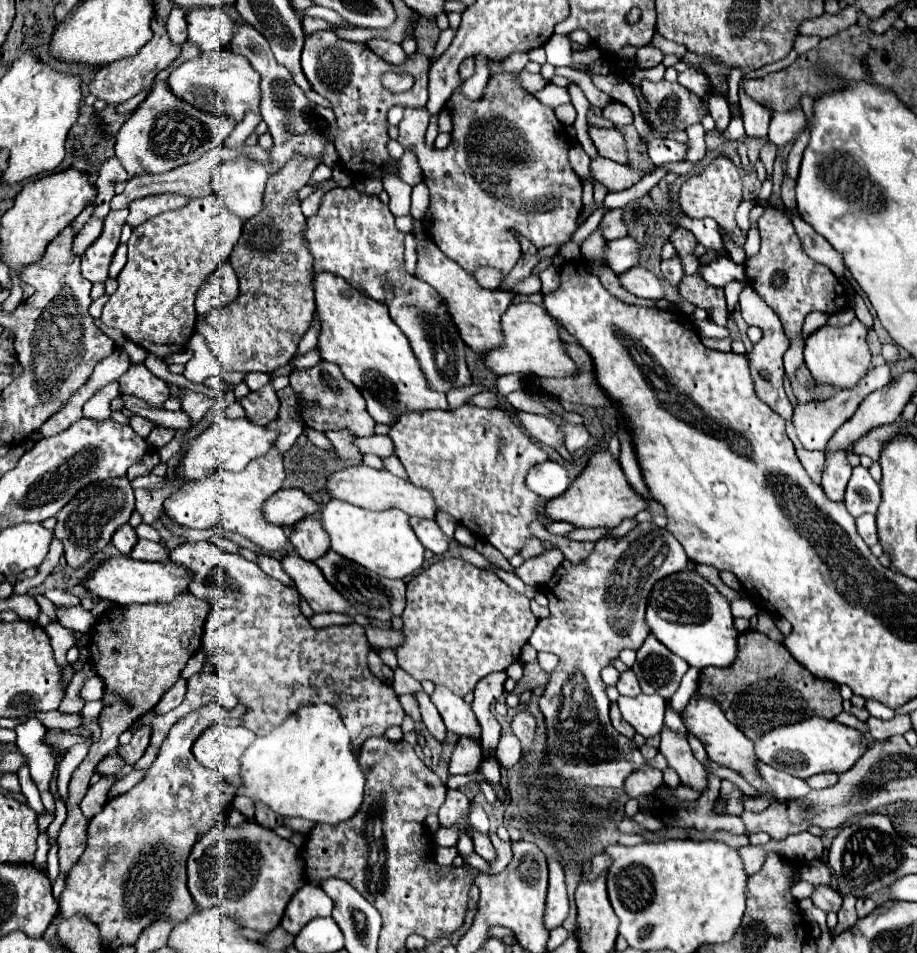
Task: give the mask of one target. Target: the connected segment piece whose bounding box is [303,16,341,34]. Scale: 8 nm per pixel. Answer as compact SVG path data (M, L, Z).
M305 16L303 18L303 30L305 30L305 34L313 34L313 32L317 32L317 30L333 30L333 28L341 28L339 24L333 24L333 22L327 22L327 20L323 20L323 18L311 18L311 16Z

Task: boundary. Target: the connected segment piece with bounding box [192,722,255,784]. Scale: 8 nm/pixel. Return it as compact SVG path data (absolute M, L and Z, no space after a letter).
M217 722L195 741L192 753L205 768L219 770L219 774L231 784L231 772L239 772L237 760L253 740L255 734L251 730Z

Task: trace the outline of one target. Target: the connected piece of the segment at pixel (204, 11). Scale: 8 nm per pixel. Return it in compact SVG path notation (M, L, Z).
M193 8L185 14L187 20L187 40L193 42L201 52L213 52L233 36L235 22L231 16L217 8Z

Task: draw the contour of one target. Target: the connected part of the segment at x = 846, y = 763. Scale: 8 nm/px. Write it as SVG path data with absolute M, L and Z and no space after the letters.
M817 716L805 722L775 728L755 742L755 752L761 762L803 780L821 772L847 772L865 754L865 750L867 740L863 746L863 732L839 724L837 720L825 720Z

